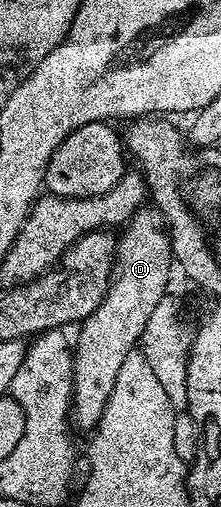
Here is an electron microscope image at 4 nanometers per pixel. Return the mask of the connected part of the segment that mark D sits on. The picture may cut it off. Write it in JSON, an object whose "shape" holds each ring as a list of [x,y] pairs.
{"shape":[[[141,207],[123,226],[121,233],[124,234],[119,234],[116,242],[112,282],[102,303],[98,303],[92,314],[79,322],[80,334],[74,337],[70,421],[77,430],[92,431],[100,424],[110,391],[114,391],[114,379],[118,379],[122,359],[126,359],[130,350],[137,348],[154,307],[165,300],[168,276],[174,270],[172,240],[168,238],[167,228],[155,208]]]}

